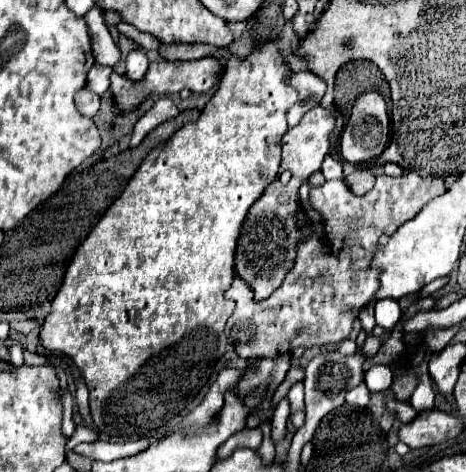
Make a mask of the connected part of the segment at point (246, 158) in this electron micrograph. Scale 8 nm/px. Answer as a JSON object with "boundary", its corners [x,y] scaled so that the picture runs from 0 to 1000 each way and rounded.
{"boundary":[[[569,91],[564,100],[547,104],[526,129],[509,125],[504,117],[491,121],[491,138],[485,138],[479,176],[470,176],[470,189],[457,197],[457,206],[440,218],[427,252],[418,261],[393,265],[384,278],[376,278],[354,303],[337,307],[298,350],[290,371],[277,379],[264,409],[247,422],[247,430],[225,447],[225,456],[208,468],[208,477],[195,485],[187,506],[165,523],[135,600],[109,642],[109,659],[97,672],[84,722],[97,739],[131,744],[144,756],[157,761],[165,773],[187,824],[195,828],[191,854],[195,854],[195,879],[217,922],[230,926],[307,926],[320,913],[333,913],[350,900],[358,900],[376,879],[384,879],[414,841],[431,828],[431,820],[444,811],[461,769],[474,761],[474,752],[487,744],[487,714],[479,706],[487,672],[500,663],[504,642],[483,633],[483,617],[500,595],[500,540],[509,523],[509,502],[517,472],[530,456],[530,443],[539,430],[556,422],[564,400],[594,375],[599,350],[603,350],[603,290],[616,278],[616,231],[637,214],[637,193],[620,180],[612,180],[612,159],[620,150],[620,138],[603,108],[590,100],[590,91]]]}

